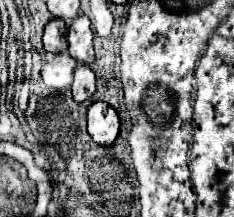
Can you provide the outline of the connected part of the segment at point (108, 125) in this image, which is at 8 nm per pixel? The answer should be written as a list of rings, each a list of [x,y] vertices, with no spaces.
[[[94,101],[88,107],[88,133],[98,145],[112,145],[120,131],[118,113],[102,101]]]

